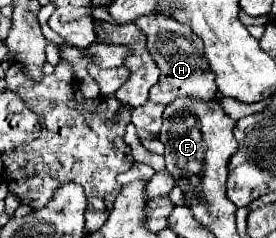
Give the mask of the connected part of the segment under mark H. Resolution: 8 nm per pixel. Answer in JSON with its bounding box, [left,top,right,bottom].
[134,16,216,104]

